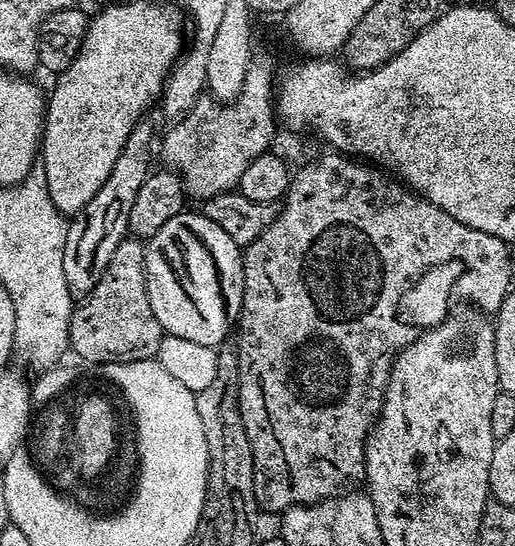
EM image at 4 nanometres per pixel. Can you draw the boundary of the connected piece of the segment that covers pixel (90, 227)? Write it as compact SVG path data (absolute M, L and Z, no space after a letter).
M146 119L139 121L132 135L128 135L128 143L124 143L124 151L120 159L116 159L116 167L112 167L104 187L88 199L80 212L69 218L64 239L64 283L68 285L71 298L81 299L90 294L100 275L104 275L104 267L108 267L112 251L127 240L132 203L136 200L136 191L140 191L144 179L151 172L150 152L156 149L154 129L148 122Z

